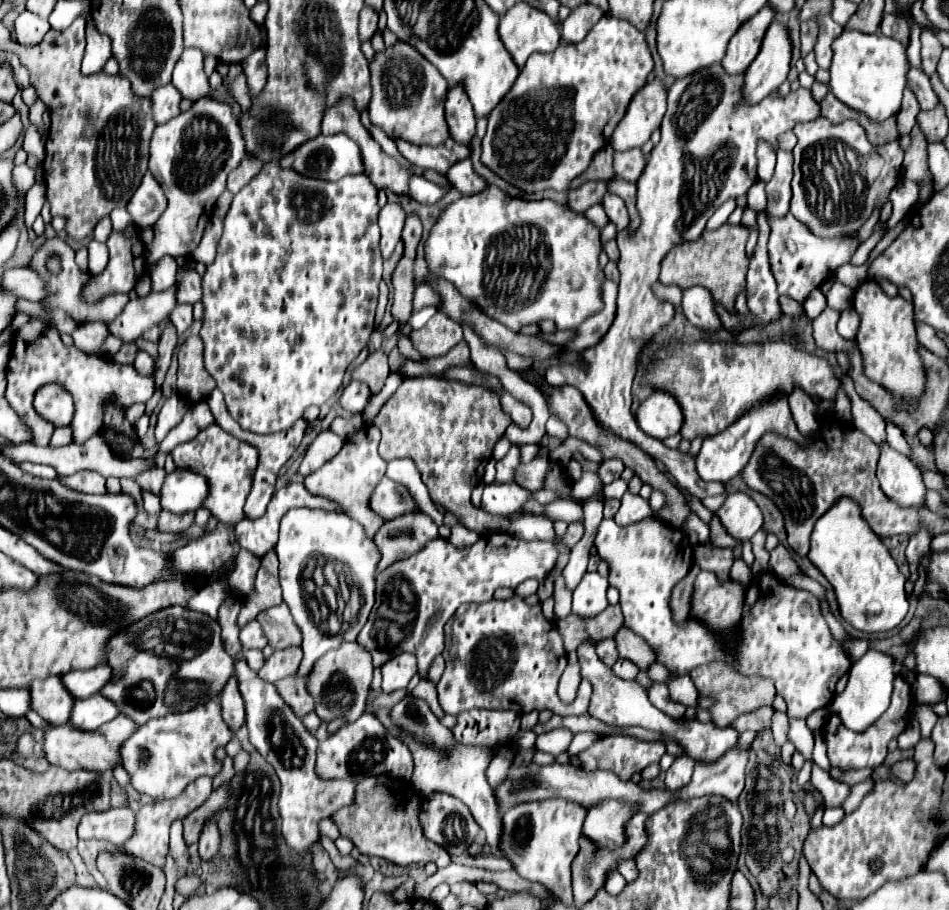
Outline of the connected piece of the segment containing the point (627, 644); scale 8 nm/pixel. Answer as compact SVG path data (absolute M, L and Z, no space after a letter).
M625 626L617 632L615 640L617 640L619 656L625 660L631 660L639 668L635 682L647 690L653 684L653 680L647 676L647 670L655 662L655 658L653 658L655 652L651 650L651 646L641 636L637 636L633 630L629 630Z

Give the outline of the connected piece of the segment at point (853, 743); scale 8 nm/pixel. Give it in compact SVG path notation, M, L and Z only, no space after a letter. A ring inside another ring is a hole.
M897 676L895 678L895 692L891 698L891 706L879 716L879 720L869 726L865 732L851 732L845 730L845 726L837 724L833 718L827 722L825 726L825 740L827 740L827 754L831 760L831 766L839 766L839 768L877 768L883 764L885 756L887 756L887 744L889 740L897 738L905 726L907 726L907 718L911 714L913 708L913 696L911 696L911 688L909 684ZM835 724L835 726L833 726Z

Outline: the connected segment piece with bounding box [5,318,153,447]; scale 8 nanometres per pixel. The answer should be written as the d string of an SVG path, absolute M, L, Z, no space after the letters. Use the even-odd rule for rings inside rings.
M35 320L23 326L13 338L11 360L7 364L7 392L5 398L11 402L11 408L23 418L27 428L34 433L39 422L39 433L35 434L38 446L48 446L55 426L40 416L33 407L35 392L51 382L63 384L77 406L73 420L73 442L83 444L87 438L97 434L103 426L101 410L107 402L113 402L121 408L129 408L135 402L147 402L153 396L153 380L135 372L133 366L121 366L105 358L87 356L83 350L65 346L59 338L59 332L45 320Z

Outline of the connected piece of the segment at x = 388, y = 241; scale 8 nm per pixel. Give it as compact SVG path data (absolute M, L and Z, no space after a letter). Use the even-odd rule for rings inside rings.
M387 202L381 212L379 212L379 228L381 228L381 256L383 260L387 260L397 242L401 240L401 230L405 224L405 212L401 208L401 204L393 204Z

